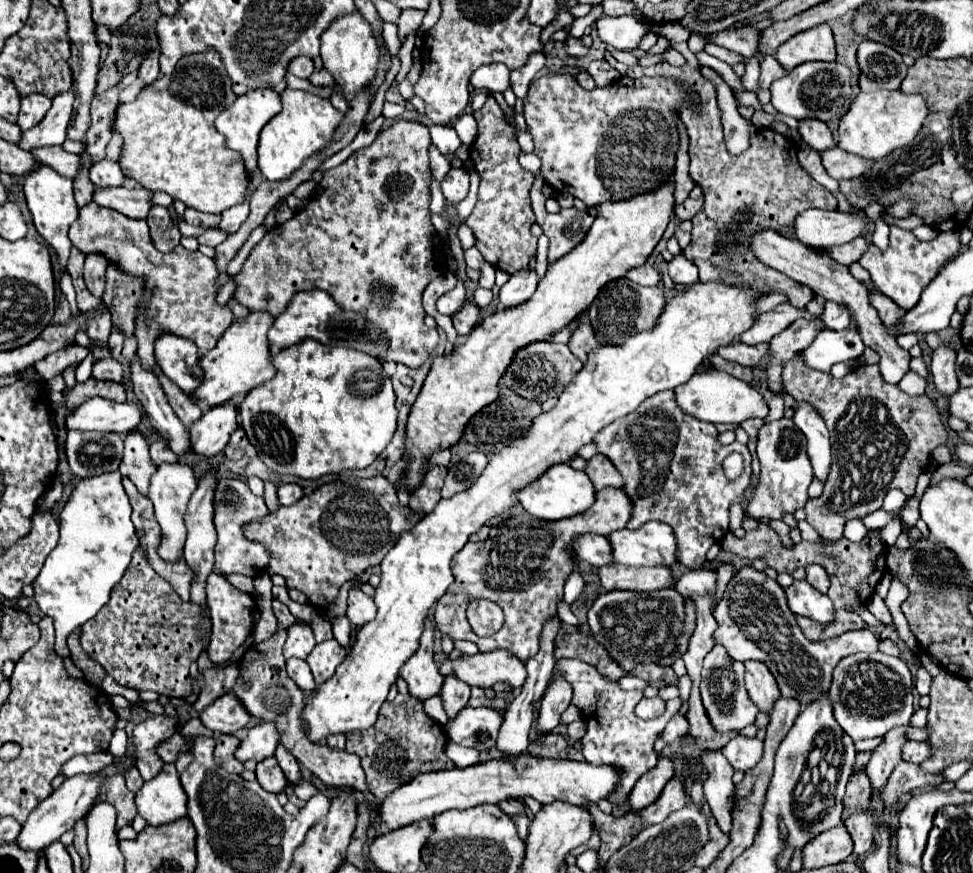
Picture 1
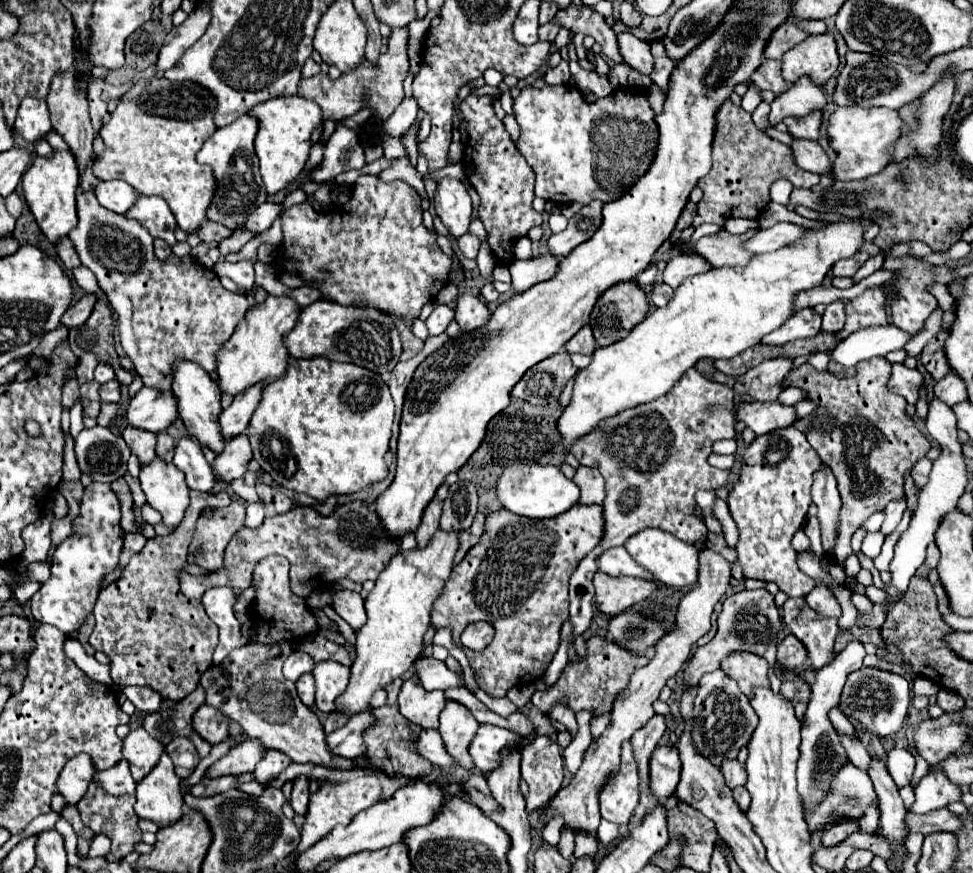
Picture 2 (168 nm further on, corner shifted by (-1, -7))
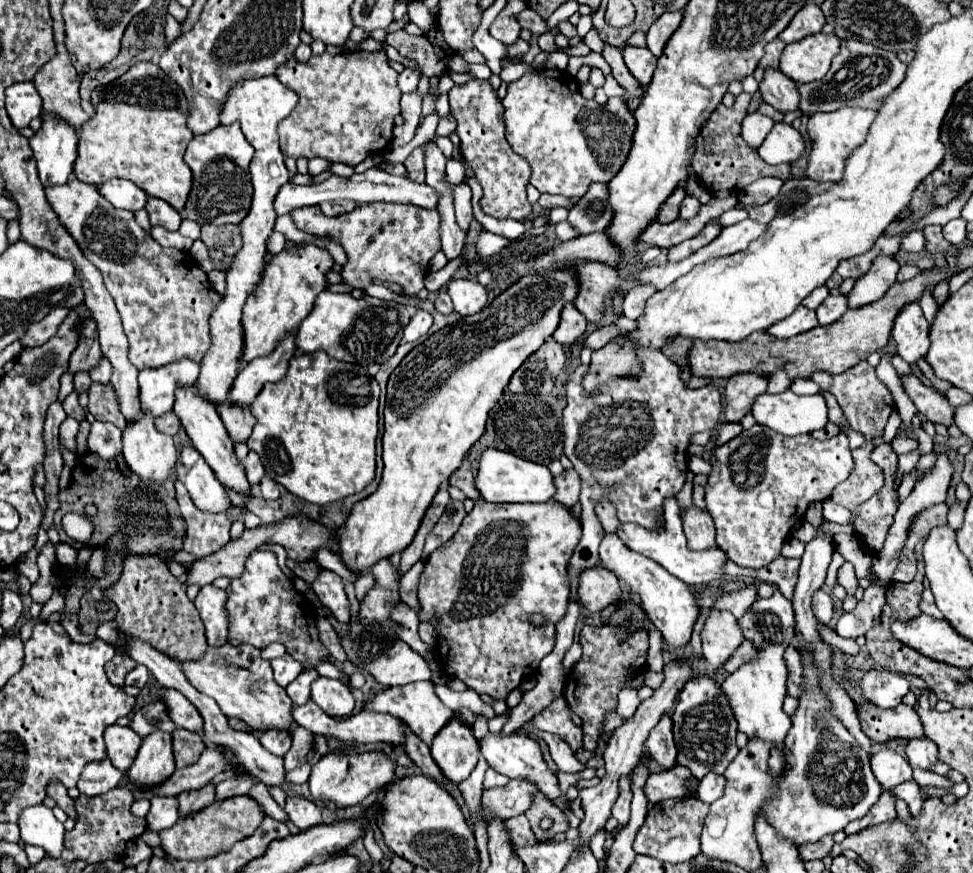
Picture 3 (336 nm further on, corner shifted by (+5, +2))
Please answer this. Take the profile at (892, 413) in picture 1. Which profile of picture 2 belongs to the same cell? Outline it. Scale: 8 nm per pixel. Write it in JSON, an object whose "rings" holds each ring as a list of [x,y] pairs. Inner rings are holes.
{"rings":[[[869,358],[867,362],[859,362],[857,366],[857,374],[851,378],[837,378],[829,372],[817,372],[813,366],[803,364],[795,370],[791,370],[783,382],[783,386],[797,386],[803,388],[809,396],[809,400],[825,406],[831,416],[837,418],[837,424],[831,432],[821,434],[819,426],[813,426],[811,432],[807,434],[809,444],[817,450],[817,454],[821,456],[821,460],[833,470],[837,484],[839,484],[839,494],[843,500],[841,506],[841,528],[839,528],[839,536],[837,536],[837,546],[835,546],[835,562],[837,566],[843,568],[845,560],[853,554],[851,552],[851,536],[853,532],[877,510],[883,510],[891,500],[903,498],[903,474],[909,472],[913,468],[913,464],[923,458],[931,444],[929,440],[917,430],[913,418],[909,418],[905,414],[905,398],[899,394],[893,394],[887,390],[887,378],[891,378],[891,364],[885,358]]]}

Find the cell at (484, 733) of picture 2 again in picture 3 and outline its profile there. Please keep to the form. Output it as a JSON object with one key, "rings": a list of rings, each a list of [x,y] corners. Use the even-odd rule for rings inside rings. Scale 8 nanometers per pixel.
{"rings":[[[501,731],[499,733],[487,733],[487,737],[481,739],[481,757],[489,763],[489,767],[493,767],[495,771],[507,775],[507,777],[525,777],[529,781],[533,781],[539,791],[543,791],[551,803],[555,803],[557,807],[565,807],[567,805],[567,797],[563,797],[559,793],[559,785],[557,785],[557,777],[553,775],[553,771],[547,767],[547,763],[543,761],[543,755],[541,755],[541,749],[539,749],[539,743],[529,737],[529,735],[521,735],[521,733],[511,733],[511,735],[503,735]]]}

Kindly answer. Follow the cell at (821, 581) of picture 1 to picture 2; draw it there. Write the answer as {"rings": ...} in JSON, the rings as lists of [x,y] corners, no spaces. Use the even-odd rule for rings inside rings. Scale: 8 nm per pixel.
{"rings":[[[815,586],[811,590],[811,594],[805,596],[805,602],[817,610],[817,614],[821,614],[823,618],[839,618],[841,616],[841,606],[835,600],[833,592],[825,586]]]}

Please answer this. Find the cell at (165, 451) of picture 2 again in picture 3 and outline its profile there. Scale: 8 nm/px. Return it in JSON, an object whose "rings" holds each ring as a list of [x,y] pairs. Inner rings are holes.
{"rings":[[[169,411],[169,413],[165,413],[165,417],[157,417],[155,419],[155,427],[161,429],[161,433],[165,433],[165,435],[175,437],[177,431],[179,431],[179,427],[181,427],[181,423],[179,423],[177,415]]]}

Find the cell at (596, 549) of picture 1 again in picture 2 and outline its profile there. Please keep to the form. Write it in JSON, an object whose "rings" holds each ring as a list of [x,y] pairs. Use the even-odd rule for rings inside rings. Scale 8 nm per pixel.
{"rings":[[[623,546],[605,550],[603,556],[599,556],[597,564],[599,564],[599,570],[609,576],[635,576],[635,578],[643,578],[643,580],[655,580],[643,566],[639,566],[627,554],[627,550]]]}

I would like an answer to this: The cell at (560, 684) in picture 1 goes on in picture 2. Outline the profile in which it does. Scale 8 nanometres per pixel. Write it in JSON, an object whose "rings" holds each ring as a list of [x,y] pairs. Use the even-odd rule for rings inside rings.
{"rings":[[[537,736],[521,754],[521,778],[529,786],[527,814],[541,810],[559,792],[563,782],[561,748],[549,736]]]}

